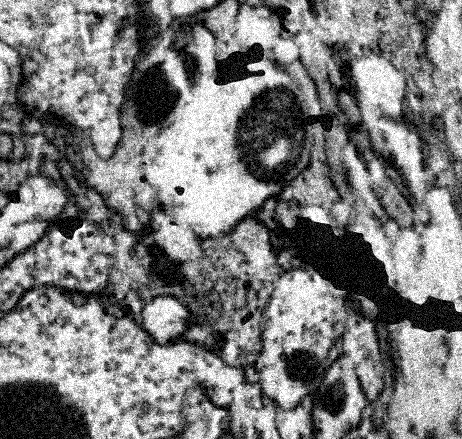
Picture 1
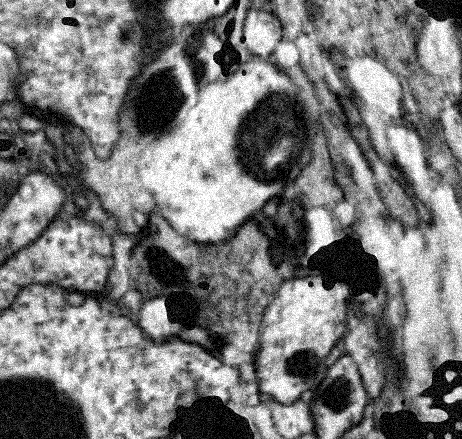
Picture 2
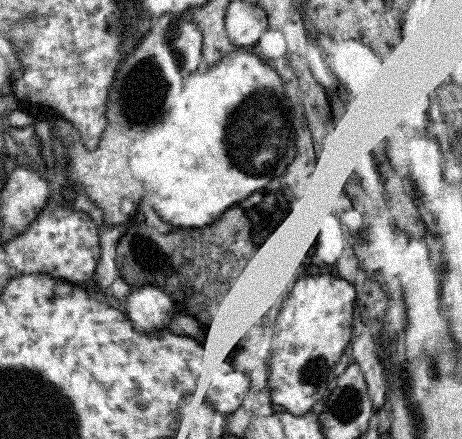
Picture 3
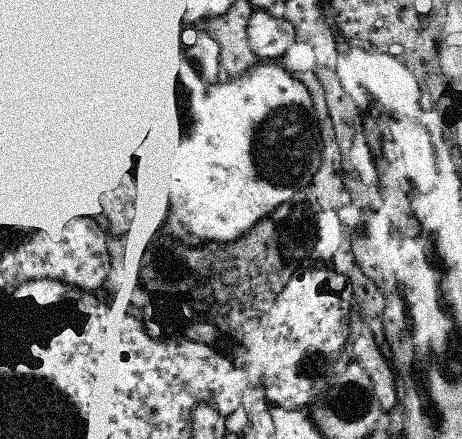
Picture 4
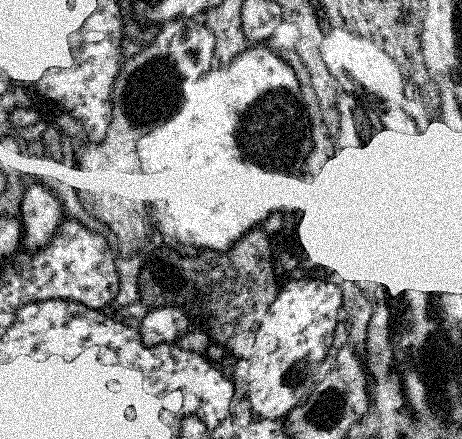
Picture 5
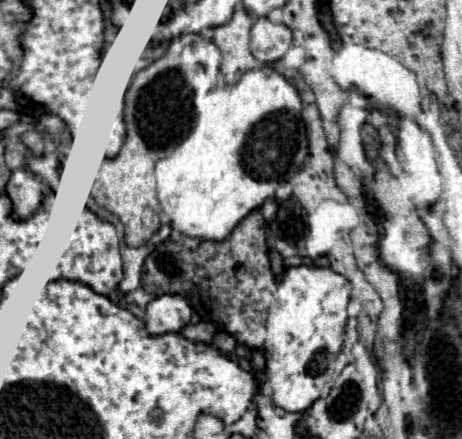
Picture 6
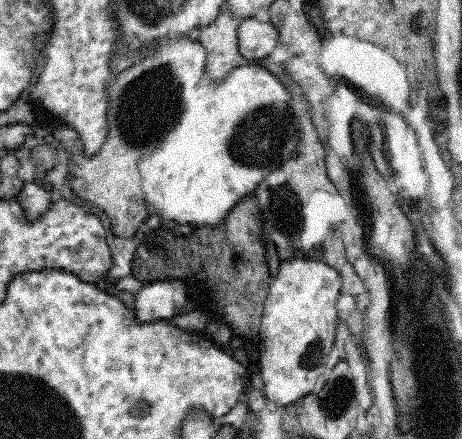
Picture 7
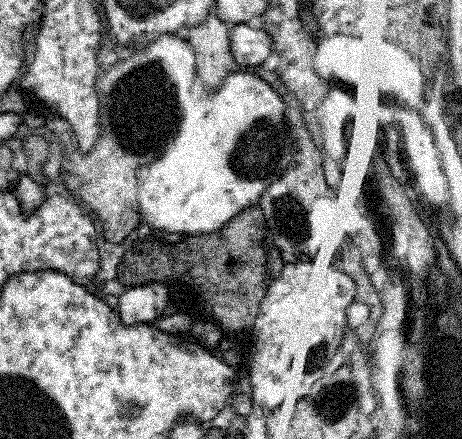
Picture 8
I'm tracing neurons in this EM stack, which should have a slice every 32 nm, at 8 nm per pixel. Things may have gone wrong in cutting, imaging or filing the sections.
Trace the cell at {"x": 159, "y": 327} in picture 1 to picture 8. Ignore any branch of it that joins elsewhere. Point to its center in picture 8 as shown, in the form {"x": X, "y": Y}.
{"x": 143, "y": 304}

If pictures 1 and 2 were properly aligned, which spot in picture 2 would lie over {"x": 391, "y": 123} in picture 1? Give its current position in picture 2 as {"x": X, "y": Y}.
{"x": 391, "y": 124}

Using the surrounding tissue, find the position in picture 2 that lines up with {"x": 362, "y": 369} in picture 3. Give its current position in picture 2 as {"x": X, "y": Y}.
{"x": 355, "y": 361}

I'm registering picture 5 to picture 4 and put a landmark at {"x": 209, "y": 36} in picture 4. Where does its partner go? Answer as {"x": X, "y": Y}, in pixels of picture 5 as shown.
{"x": 208, "y": 25}

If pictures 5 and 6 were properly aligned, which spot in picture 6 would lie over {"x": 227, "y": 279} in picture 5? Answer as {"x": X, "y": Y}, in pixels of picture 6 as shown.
{"x": 225, "y": 267}

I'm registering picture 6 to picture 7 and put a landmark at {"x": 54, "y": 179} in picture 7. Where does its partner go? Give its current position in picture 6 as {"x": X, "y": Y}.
{"x": 42, "y": 168}

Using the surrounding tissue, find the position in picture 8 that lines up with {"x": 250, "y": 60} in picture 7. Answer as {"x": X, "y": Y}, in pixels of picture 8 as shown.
{"x": 244, "y": 66}

